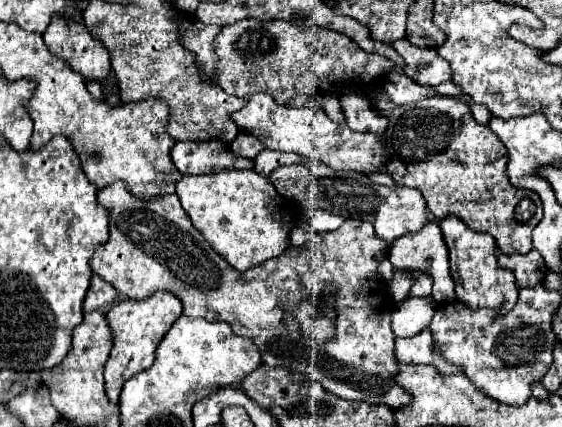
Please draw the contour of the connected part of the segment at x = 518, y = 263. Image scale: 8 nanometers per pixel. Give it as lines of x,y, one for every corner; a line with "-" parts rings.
534,248
528,254
512,254
512,256
500,254
498,264
506,270
512,270
516,276
516,284
522,288
540,284
546,274
546,264
542,262
542,256

